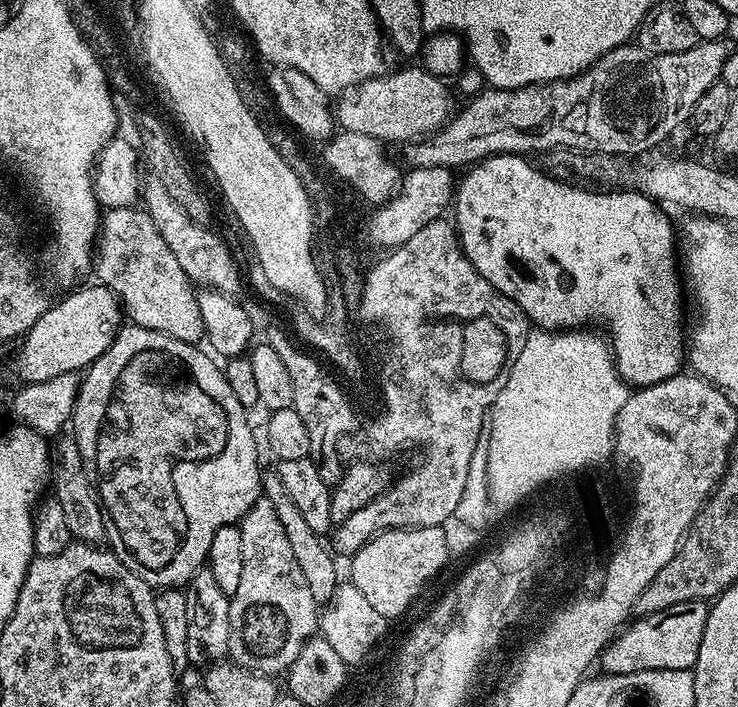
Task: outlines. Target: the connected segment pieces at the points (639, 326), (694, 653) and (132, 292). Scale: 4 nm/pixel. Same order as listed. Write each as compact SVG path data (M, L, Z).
M520 154L489 156L471 165L455 185L456 237L474 270L494 290L514 301L536 328L580 330L591 325L591 320L605 324L616 368L625 384L645 388L677 375L680 363L686 360L686 324L684 328L678 232L668 221L667 211L635 190L587 192L563 184L539 172L528 160Z
M691 600L682 602L667 612L655 612L649 616L633 619L600 653L599 667L604 667L601 669L609 676L629 678L635 677L637 672L692 669L698 658L702 630L706 630L708 609L709 605L705 601Z
M143 207L110 208L103 213L94 245L95 272L95 279L112 290L131 323L170 334L178 342L199 345L204 340L194 285Z

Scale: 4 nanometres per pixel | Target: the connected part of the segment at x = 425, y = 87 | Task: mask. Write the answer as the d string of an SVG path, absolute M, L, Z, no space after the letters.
M416 66L394 74L381 74L348 89L337 99L334 108L337 125L345 132L366 134L384 144L405 144L444 127L454 114L452 94L443 79Z

